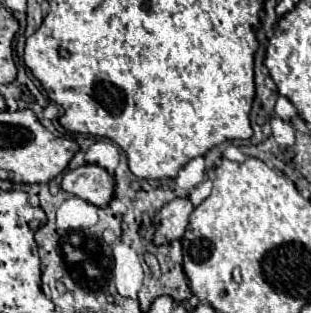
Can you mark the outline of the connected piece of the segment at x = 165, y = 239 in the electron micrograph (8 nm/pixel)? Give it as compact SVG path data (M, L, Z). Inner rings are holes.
M174 198L166 206L162 206L158 210L158 214L154 216L158 244L168 244L172 240L178 240L188 226L188 218L190 218L192 210L194 210L194 206L188 198Z

